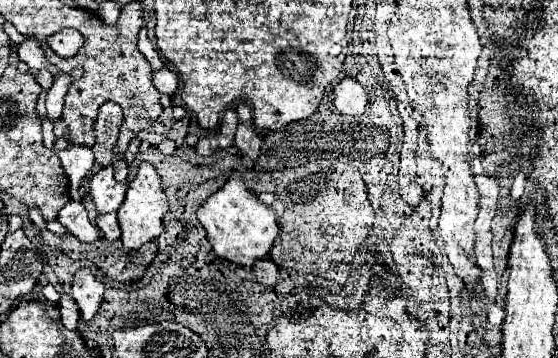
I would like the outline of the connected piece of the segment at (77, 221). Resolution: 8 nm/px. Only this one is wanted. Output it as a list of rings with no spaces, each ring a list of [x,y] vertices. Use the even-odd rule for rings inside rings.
[[[73,199],[59,211],[57,221],[59,221],[69,233],[73,233],[77,239],[87,241],[87,243],[99,239],[99,235],[101,235],[99,229],[97,229],[95,225],[89,223],[89,219],[87,219],[87,211],[85,211],[83,203],[73,201]]]

